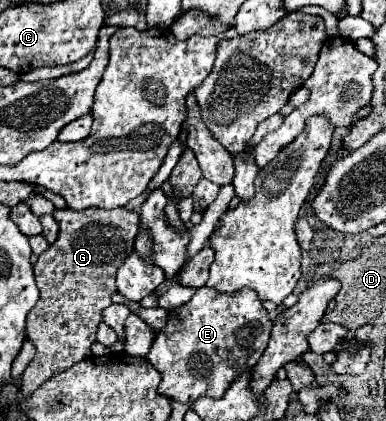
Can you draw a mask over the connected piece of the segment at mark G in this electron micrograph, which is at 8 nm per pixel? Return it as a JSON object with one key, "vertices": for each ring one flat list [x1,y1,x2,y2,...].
{"vertices":[[63,208,55,210,53,218,59,222,59,238,33,264,41,296,27,316,27,338,37,348,37,354,23,372,23,396,31,396,57,372,91,356,91,344,95,342,101,312,111,306,111,294,117,292,117,268,125,262,129,252,133,252,133,242,139,232,139,214,127,212,125,208,89,208,81,212]]}

